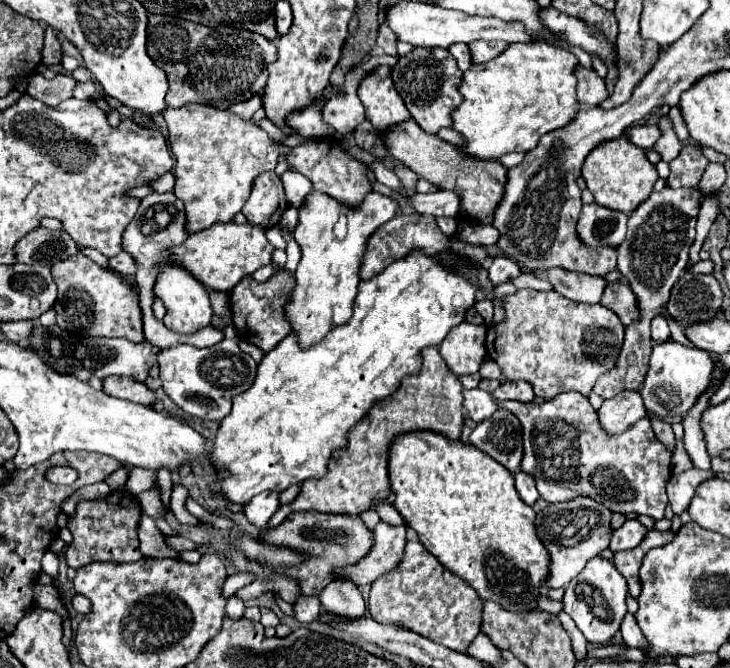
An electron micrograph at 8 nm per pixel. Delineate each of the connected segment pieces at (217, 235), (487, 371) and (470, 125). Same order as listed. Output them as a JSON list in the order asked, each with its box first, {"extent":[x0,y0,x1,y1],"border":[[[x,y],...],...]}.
[{"extent":[168,223,274,291],"border":[[[214,223],[212,227],[190,235],[182,245],[174,247],[168,261],[182,263],[200,283],[214,291],[230,291],[238,281],[256,269],[272,263],[274,247],[266,239],[266,229],[254,223]]]},{"extent":[480,361,506,381],"border":[[[488,361],[480,367],[480,375],[482,377],[488,377],[488,379],[498,379],[498,381],[506,381],[504,373],[500,371],[500,367],[494,363],[494,361]]]},{"extent":[452,41,578,161],"border":[[[544,41],[510,43],[506,51],[502,51],[496,59],[482,65],[472,65],[464,73],[464,83],[460,85],[464,103],[452,113],[454,119],[452,127],[460,131],[466,139],[464,153],[482,161],[496,161],[500,155],[512,151],[528,153],[538,145],[538,139],[544,133],[566,127],[578,113],[576,77],[574,77],[576,67],[578,59],[570,51],[556,45],[548,45]]]}]

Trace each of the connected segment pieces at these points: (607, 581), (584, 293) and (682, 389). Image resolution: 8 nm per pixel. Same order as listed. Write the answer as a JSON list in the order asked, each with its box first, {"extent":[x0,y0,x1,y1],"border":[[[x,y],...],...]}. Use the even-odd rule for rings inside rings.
[{"extent":[562,557,628,645],"border":[[[594,557],[586,563],[584,571],[578,573],[578,579],[574,579],[574,583],[566,587],[562,605],[590,643],[606,645],[618,633],[622,617],[626,615],[626,595],[628,595],[626,579],[616,571],[616,567],[608,559]]]},{"extent":[534,271,608,303],"border":[[[538,271],[534,273],[540,279],[548,279],[554,285],[554,291],[576,303],[598,303],[608,281],[604,277],[582,275],[572,271]]]},{"extent":[640,341,714,421],"border":[[[676,341],[656,343],[652,349],[646,379],[640,389],[648,413],[666,421],[680,421],[682,415],[686,415],[686,411],[696,403],[698,395],[708,387],[712,371],[714,371],[714,359],[710,353],[696,347],[680,345]]]}]

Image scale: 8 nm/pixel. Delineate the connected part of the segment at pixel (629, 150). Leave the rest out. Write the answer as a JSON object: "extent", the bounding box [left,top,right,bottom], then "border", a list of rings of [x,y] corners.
{"extent":[582,135,658,213],"border":[[[620,135],[620,139],[600,143],[598,147],[594,147],[594,151],[588,153],[582,165],[582,177],[598,205],[630,213],[634,211],[634,207],[638,207],[638,203],[642,203],[642,199],[646,199],[652,193],[658,173],[656,167],[646,159],[646,151],[630,143],[626,135]]]}

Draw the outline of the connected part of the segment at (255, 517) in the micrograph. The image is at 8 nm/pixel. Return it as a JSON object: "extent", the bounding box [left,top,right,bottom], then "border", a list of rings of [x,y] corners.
{"extent":[244,491,278,529],"border":[[[274,491],[256,495],[248,505],[244,505],[244,513],[248,521],[258,529],[264,529],[268,525],[276,509],[278,509],[278,495],[274,495]]]}

